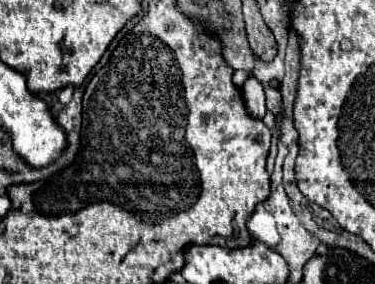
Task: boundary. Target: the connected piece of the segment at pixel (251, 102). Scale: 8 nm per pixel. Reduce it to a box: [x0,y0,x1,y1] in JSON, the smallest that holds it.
[242,79,266,119]

